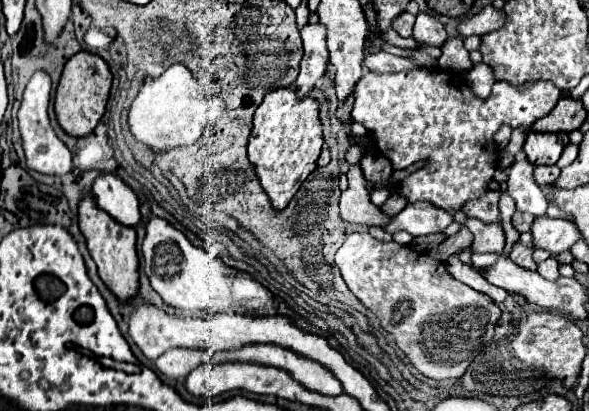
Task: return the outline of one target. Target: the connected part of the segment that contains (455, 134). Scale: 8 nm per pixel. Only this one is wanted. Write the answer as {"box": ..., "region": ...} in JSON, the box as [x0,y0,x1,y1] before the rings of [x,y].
{"box":[351,67,561,215],"region":[[[439,67],[385,75],[365,71],[355,85],[351,117],[367,127],[379,153],[391,161],[395,171],[407,169],[417,161],[425,163],[419,171],[401,179],[391,193],[403,195],[409,203],[429,201],[449,215],[455,215],[467,201],[479,199],[479,195],[489,189],[497,165],[497,129],[509,125],[511,129],[521,127],[527,133],[559,99],[561,89],[545,81],[523,89],[517,89],[507,81],[495,83],[491,95],[481,101],[465,81],[451,77],[449,71]]]}

